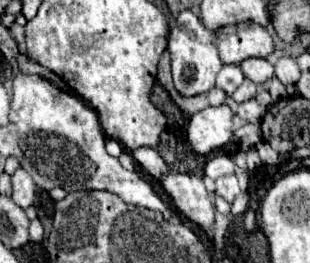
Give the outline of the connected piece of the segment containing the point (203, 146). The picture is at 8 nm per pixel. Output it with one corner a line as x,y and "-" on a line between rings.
226,105
206,107
192,115
186,137
194,153
206,155
230,141
232,135
232,111

